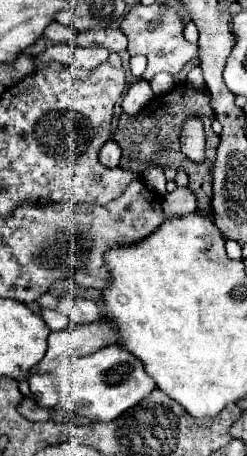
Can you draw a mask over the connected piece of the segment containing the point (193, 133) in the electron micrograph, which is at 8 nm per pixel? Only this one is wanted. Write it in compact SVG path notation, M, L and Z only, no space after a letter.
M190 118L184 122L180 132L180 148L194 162L206 162L204 132L200 130L200 124L202 122L198 118Z

